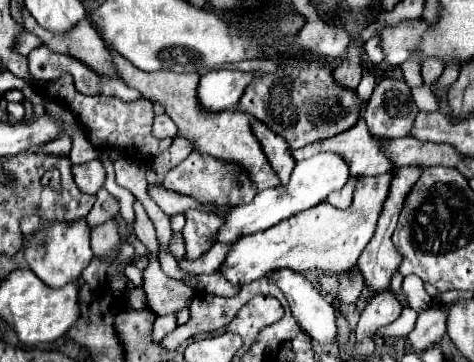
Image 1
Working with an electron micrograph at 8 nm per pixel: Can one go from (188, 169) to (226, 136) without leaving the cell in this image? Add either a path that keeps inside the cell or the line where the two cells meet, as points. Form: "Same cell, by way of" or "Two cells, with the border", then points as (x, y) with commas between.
Two cells, with the border (194, 151), (211, 155), (213, 158), (218, 158), (225, 162), (238, 164), (243, 170), (247, 171), (251, 182), (255, 185), (256, 193)

